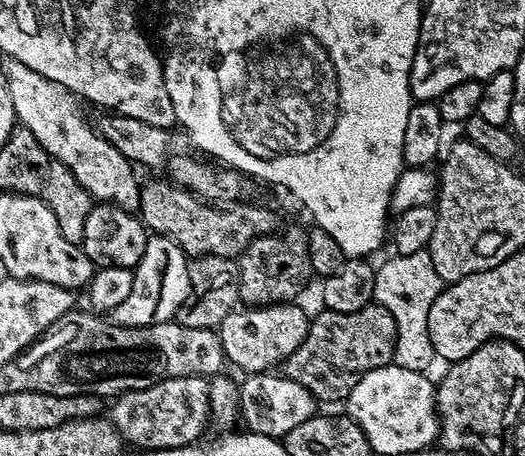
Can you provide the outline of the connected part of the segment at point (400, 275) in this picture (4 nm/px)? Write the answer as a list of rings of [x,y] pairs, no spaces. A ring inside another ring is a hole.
[[[427,248],[410,255],[390,256],[374,273],[373,302],[384,306],[393,317],[397,327],[396,347],[393,364],[405,370],[425,372],[428,365],[435,360],[432,341],[428,336],[428,313],[432,303],[439,297],[444,283],[436,273],[432,257]]]

